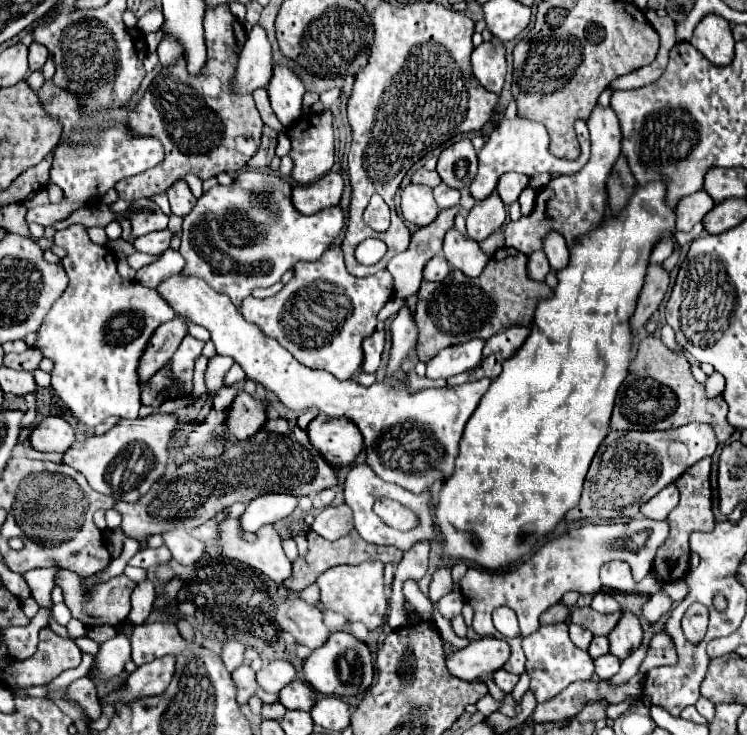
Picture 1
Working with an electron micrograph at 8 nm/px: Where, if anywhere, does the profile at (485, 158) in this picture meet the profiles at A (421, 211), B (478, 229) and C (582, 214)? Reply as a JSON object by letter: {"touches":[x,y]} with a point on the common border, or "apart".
{"A":"apart","B":{"touches":[486,197]},"C":{"touches":[589,153]}}

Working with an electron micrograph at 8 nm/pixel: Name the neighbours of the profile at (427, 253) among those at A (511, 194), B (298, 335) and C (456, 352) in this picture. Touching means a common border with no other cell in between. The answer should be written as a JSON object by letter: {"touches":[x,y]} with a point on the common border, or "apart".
{"A":"apart","B":{"touches":[393,280]},"C":"apart"}

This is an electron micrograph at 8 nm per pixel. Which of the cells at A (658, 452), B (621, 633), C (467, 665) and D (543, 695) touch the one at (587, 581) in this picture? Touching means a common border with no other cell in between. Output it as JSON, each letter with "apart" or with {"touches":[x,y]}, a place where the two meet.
{"A":{"touches":[631,517]},"B":"apart","C":{"touches":[492,636]},"D":{"touches":[531,632]}}

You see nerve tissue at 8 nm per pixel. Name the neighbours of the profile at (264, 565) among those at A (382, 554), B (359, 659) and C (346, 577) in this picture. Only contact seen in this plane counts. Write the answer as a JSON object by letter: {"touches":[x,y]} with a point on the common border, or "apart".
{"A":{"touches":[289,574]},"B":"apart","C":"apart"}

